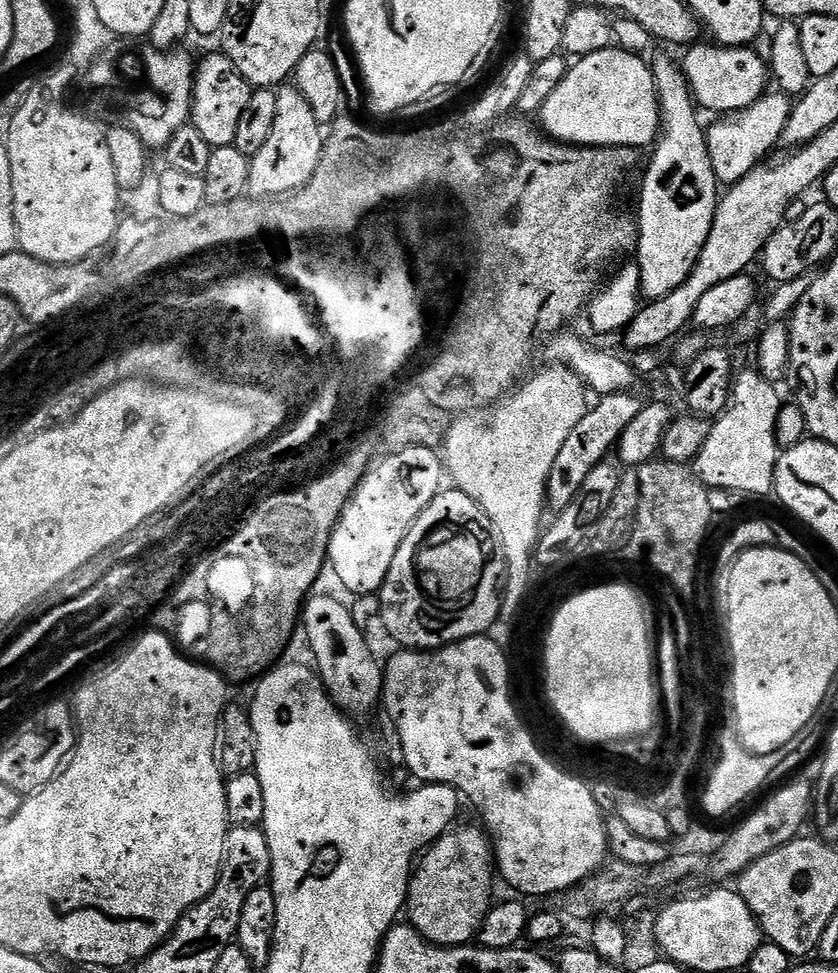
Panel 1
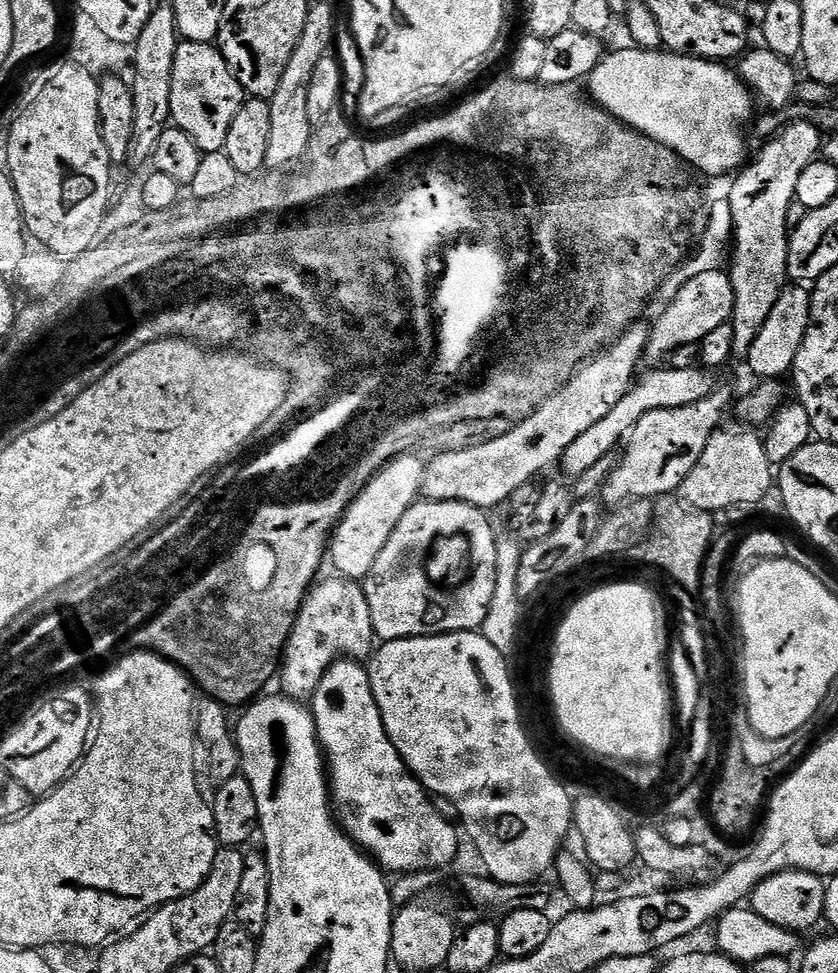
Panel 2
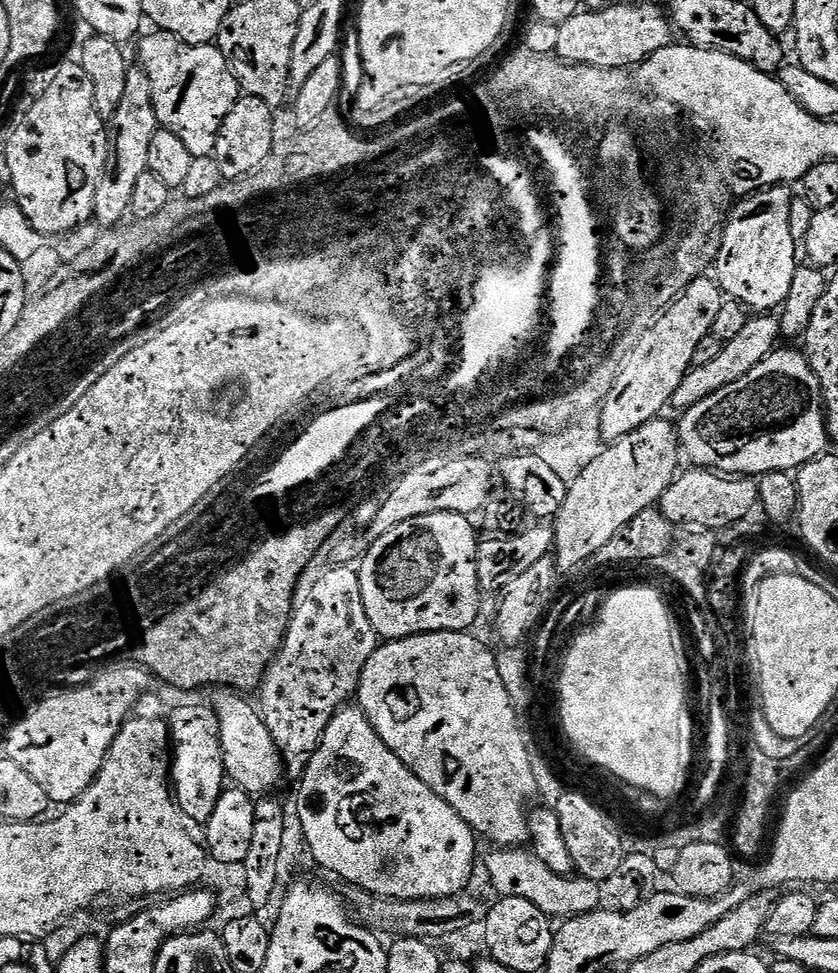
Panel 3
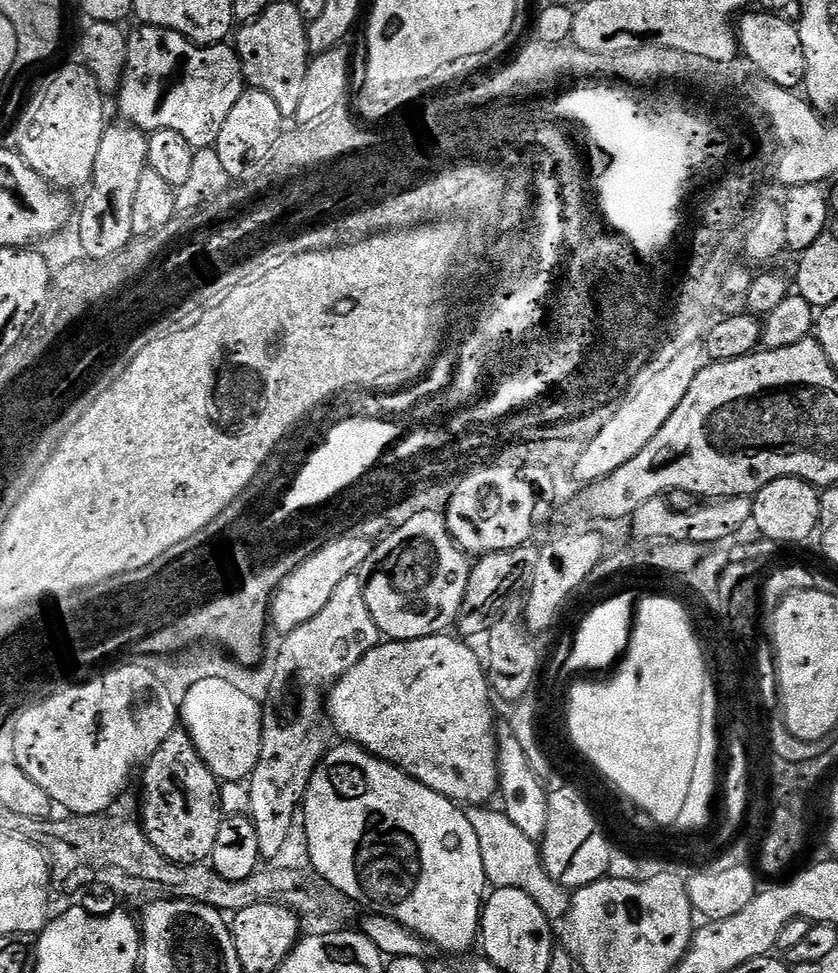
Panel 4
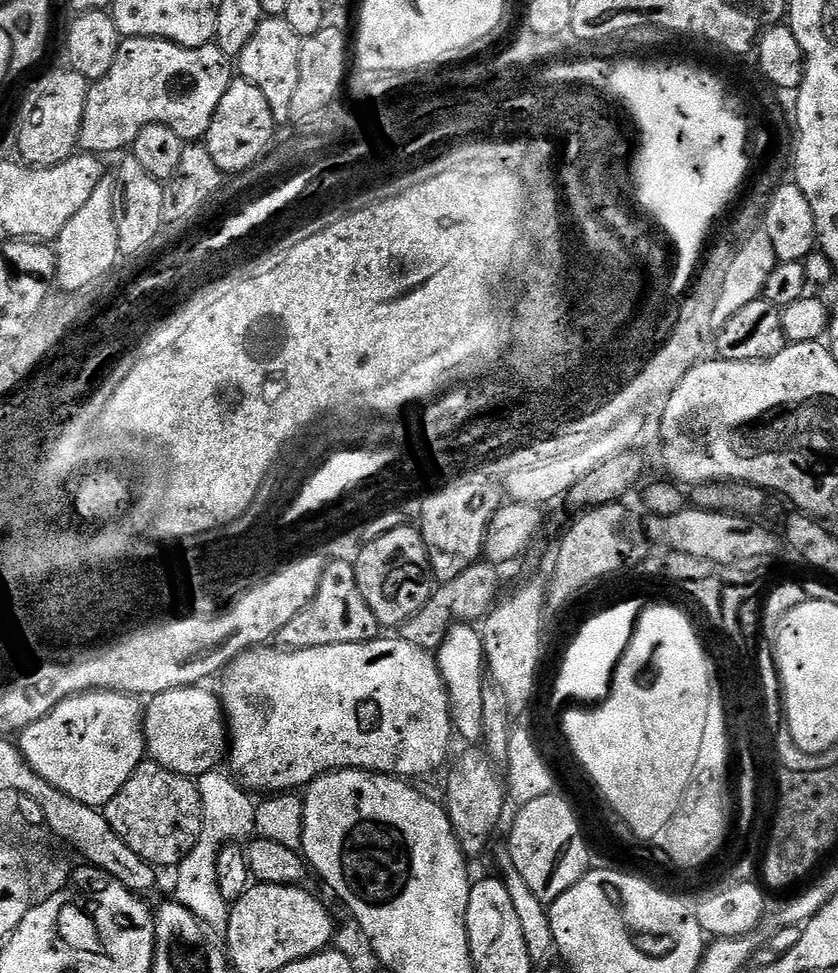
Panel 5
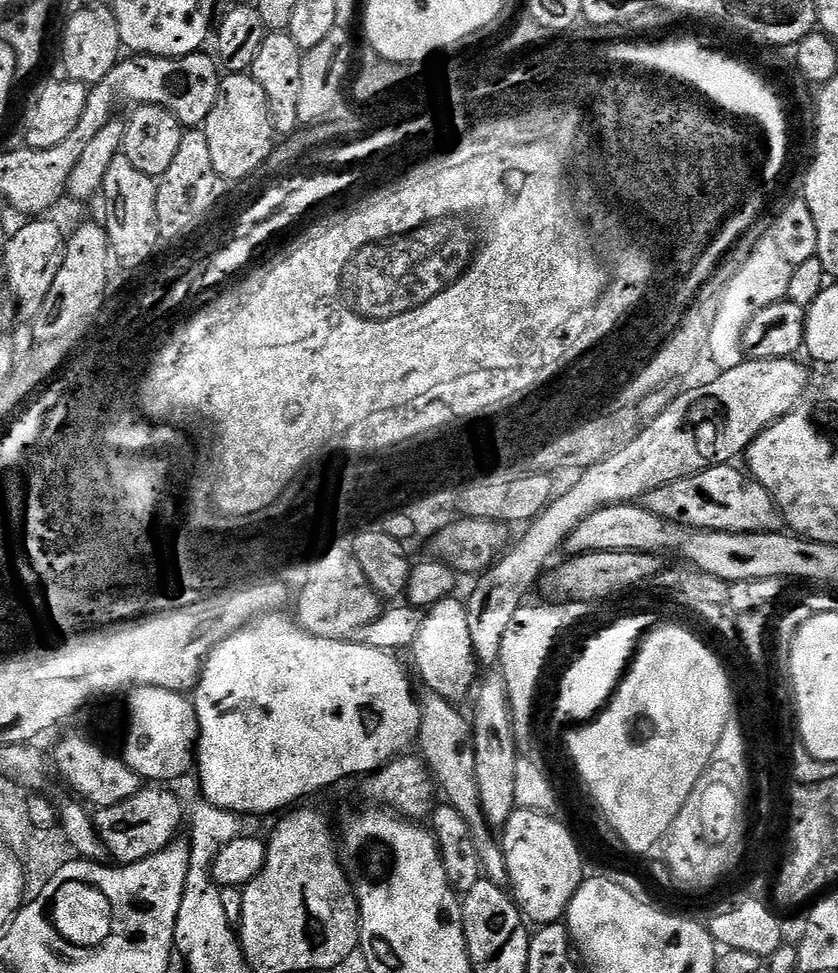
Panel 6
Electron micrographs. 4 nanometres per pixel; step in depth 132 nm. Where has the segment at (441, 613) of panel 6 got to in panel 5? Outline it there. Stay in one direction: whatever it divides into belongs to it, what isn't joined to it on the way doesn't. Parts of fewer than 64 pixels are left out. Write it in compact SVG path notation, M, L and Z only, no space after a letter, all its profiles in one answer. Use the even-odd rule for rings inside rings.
M468 622L453 623L438 650L439 670L447 686L448 700L451 702L453 729L468 744L477 743L482 737L482 690L486 683L483 635L474 627L476 626Z

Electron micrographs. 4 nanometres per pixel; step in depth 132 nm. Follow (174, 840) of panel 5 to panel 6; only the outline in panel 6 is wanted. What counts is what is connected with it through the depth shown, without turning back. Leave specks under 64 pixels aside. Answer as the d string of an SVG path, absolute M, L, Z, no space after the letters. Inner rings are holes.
M144 786L114 806L95 809L96 832L113 861L126 865L145 860L181 835L180 827L186 824L186 804L184 808L183 802L168 788L171 787Z

